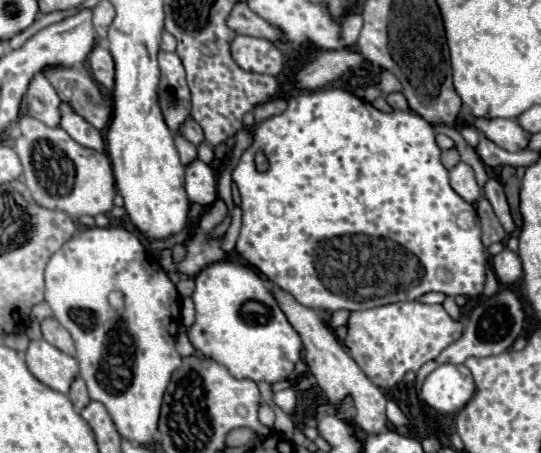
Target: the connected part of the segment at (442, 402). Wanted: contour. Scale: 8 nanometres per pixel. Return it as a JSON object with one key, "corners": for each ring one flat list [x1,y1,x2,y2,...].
{"corners":[[444,363,426,377,420,389,420,399,434,411,452,415,470,401,472,393,474,381,470,369,466,365]]}

